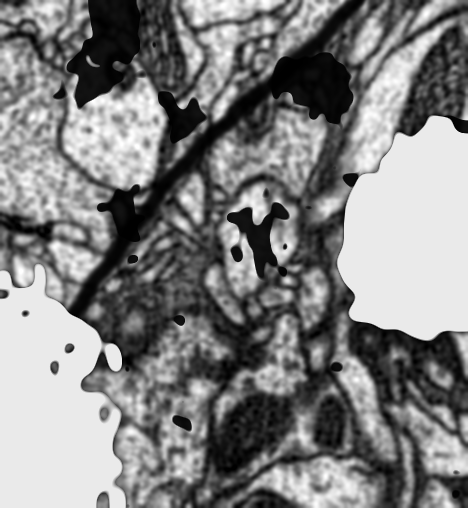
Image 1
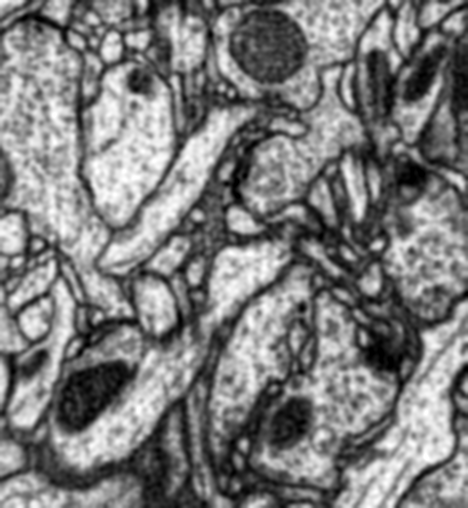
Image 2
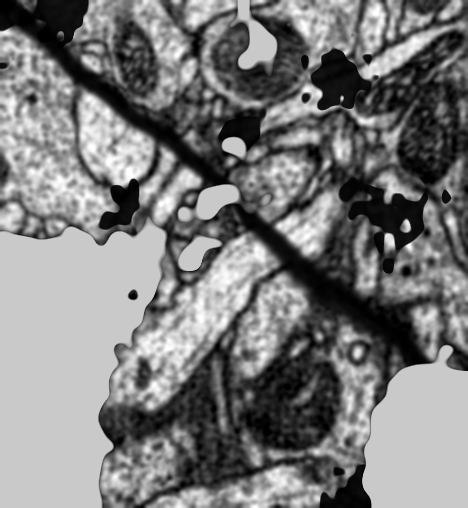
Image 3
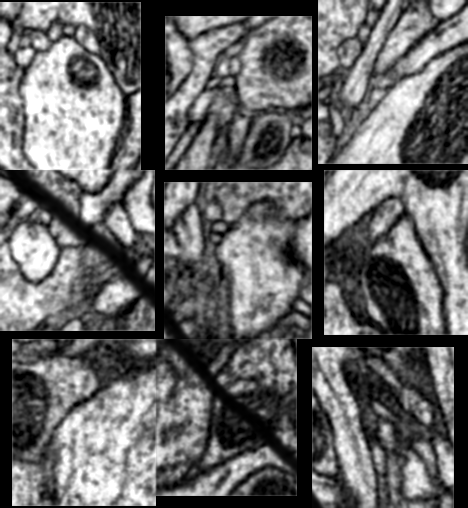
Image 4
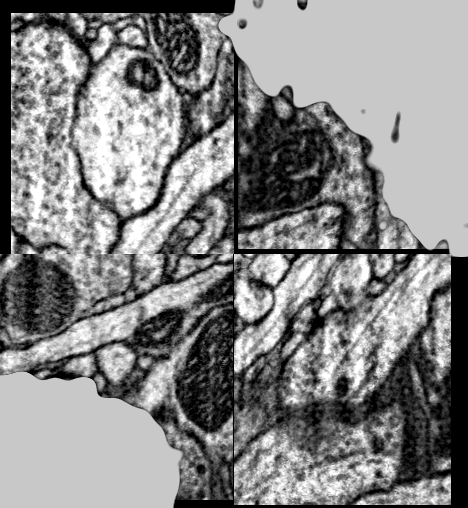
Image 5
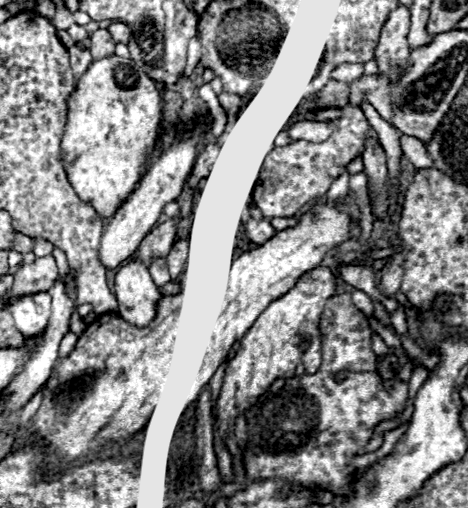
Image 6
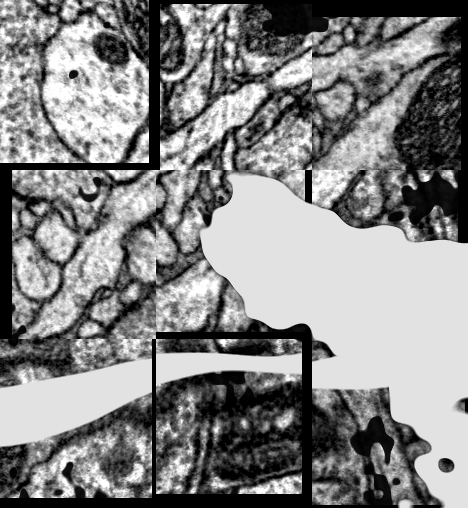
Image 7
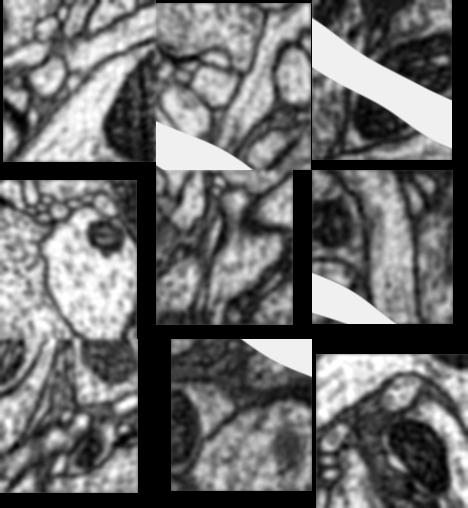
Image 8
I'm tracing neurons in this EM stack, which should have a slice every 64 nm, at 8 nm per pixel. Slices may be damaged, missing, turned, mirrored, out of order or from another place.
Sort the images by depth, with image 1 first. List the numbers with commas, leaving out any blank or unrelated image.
1, 4, 8, 7, 5, 3, 6, 2

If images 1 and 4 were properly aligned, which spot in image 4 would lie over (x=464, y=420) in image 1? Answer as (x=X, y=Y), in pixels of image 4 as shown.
(x=438, y=448)

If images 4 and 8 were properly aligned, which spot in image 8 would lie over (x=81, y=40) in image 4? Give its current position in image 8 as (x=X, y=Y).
(x=96, y=204)

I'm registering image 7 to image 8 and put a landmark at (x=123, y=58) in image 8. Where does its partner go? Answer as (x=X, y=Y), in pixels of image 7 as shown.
(x=415, y=68)

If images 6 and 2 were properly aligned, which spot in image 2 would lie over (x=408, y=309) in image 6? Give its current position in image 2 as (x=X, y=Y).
(x=393, y=304)

